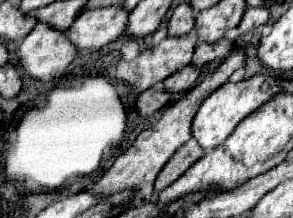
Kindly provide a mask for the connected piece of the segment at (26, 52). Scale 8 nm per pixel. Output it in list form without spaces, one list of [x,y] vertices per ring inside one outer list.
[[[36,24],[34,30],[22,40],[16,50],[18,66],[34,80],[56,80],[64,74],[68,64],[76,58],[78,50],[66,36],[46,24]]]

